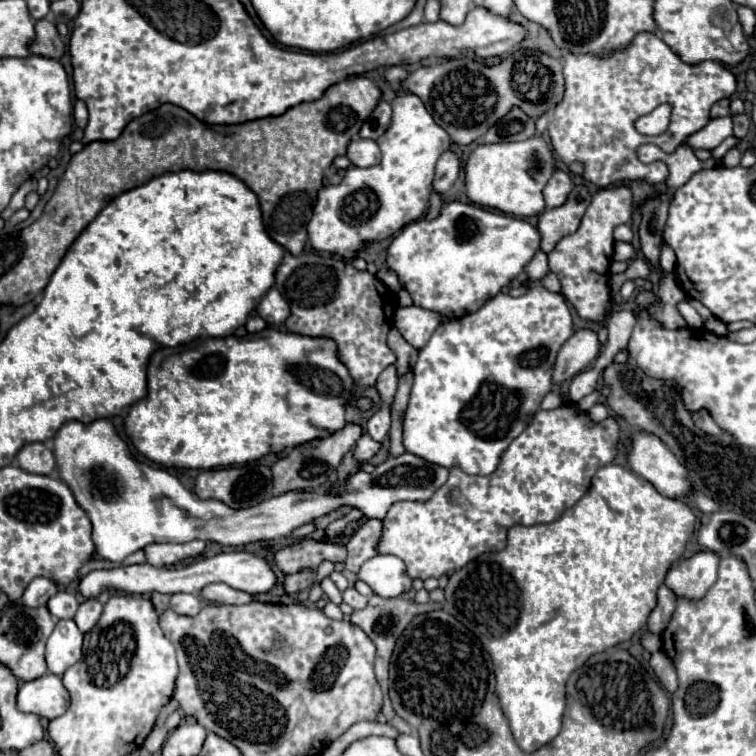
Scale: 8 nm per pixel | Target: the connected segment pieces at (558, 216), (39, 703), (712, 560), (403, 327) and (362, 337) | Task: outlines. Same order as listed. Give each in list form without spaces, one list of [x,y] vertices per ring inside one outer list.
[[[577,183],[571,189],[571,195],[561,207],[547,209],[539,215],[539,233],[541,233],[541,251],[549,253],[557,241],[569,233],[575,233],[585,209],[589,207],[593,195],[589,191],[587,183]]]
[[[47,673],[39,679],[21,683],[19,693],[17,693],[17,707],[23,713],[55,719],[67,711],[69,693],[63,687],[61,677]]]
[[[699,551],[693,557],[681,559],[677,565],[673,565],[665,577],[665,585],[677,597],[699,601],[717,579],[717,565],[717,553]]]
[[[415,305],[403,307],[403,309],[399,307],[395,311],[395,327],[405,337],[405,341],[413,345],[415,349],[425,347],[425,343],[429,341],[433,331],[439,327],[439,323],[441,323],[441,317],[437,313],[415,307]]]
[[[285,253],[275,271],[275,287],[291,307],[291,315],[285,321],[287,331],[335,339],[339,357],[347,365],[355,385],[371,387],[385,367],[395,365],[397,359],[385,341],[393,321],[395,297],[375,275],[357,271],[349,261],[343,261],[337,255],[325,257],[319,253],[303,253],[293,257]]]

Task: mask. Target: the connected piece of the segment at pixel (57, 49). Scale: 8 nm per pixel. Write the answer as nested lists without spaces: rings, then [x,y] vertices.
[[[41,19],[35,23],[35,41],[31,43],[31,53],[33,55],[41,55],[41,57],[49,57],[49,59],[61,59],[65,45],[57,35],[57,29],[53,23],[49,23],[47,19]]]

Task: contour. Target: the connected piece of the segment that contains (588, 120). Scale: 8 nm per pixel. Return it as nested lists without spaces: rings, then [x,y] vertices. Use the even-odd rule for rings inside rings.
[[[639,33],[633,39],[629,49],[615,51],[609,59],[597,59],[593,55],[571,55],[569,53],[565,59],[563,75],[565,75],[567,89],[565,89],[563,101],[553,111],[553,121],[549,125],[551,143],[553,143],[555,153],[563,159],[563,163],[569,165],[571,161],[583,161],[587,165],[583,177],[599,187],[613,185],[619,179],[621,181],[645,179],[649,183],[659,183],[659,181],[667,179],[669,171],[661,161],[657,161],[653,165],[645,165],[637,159],[635,149],[641,143],[655,143],[665,153],[675,151],[675,147],[679,147],[689,133],[701,129],[709,121],[711,105],[719,99],[731,97],[735,91],[735,77],[729,69],[725,69],[723,65],[719,65],[715,61],[705,61],[701,65],[687,65],[655,33]],[[661,103],[669,103],[672,107],[669,129],[655,137],[641,135],[633,125],[635,119],[651,113]]]

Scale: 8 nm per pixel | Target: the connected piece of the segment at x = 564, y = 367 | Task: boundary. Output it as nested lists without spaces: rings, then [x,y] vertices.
[[[581,329],[571,335],[571,339],[561,347],[555,367],[553,367],[553,383],[559,387],[567,379],[581,373],[599,353],[597,333],[589,329]]]

